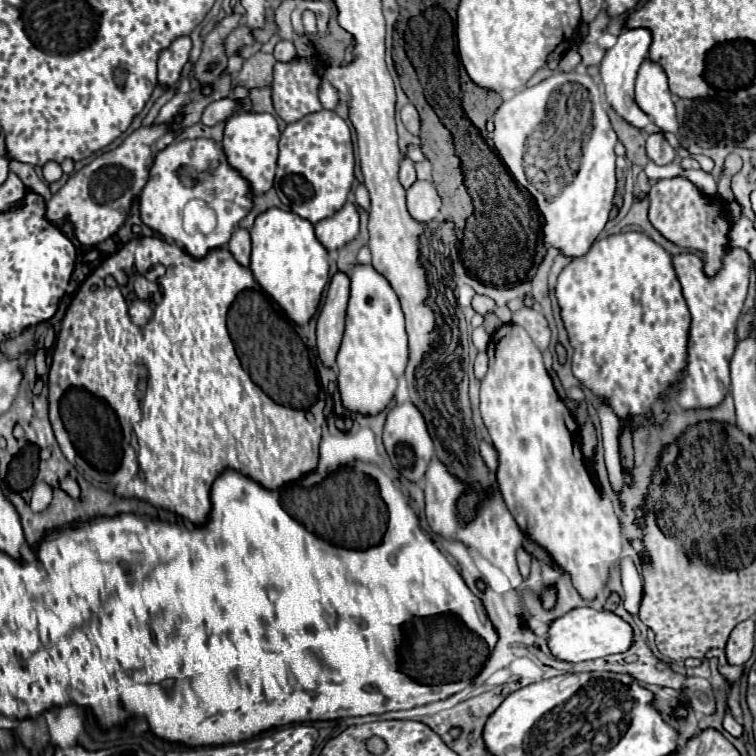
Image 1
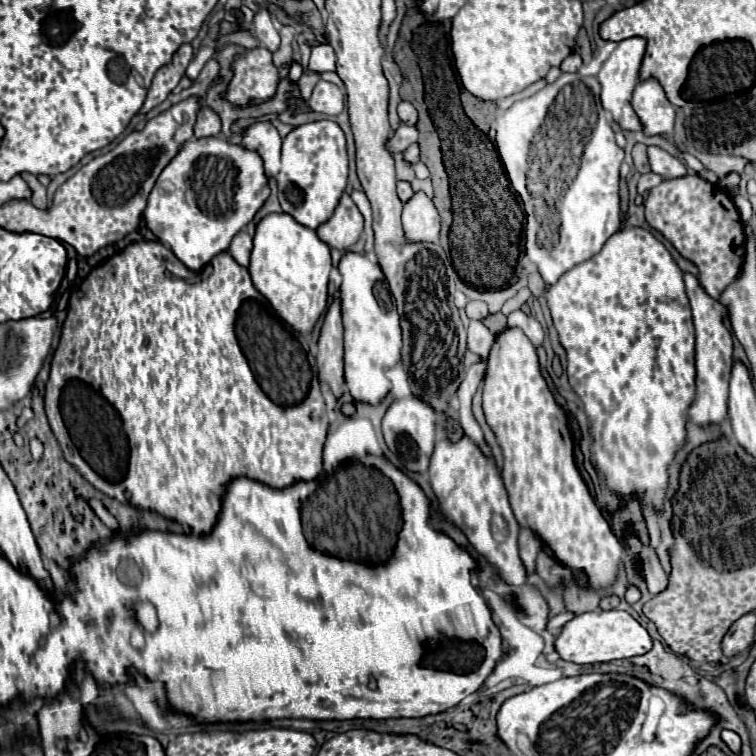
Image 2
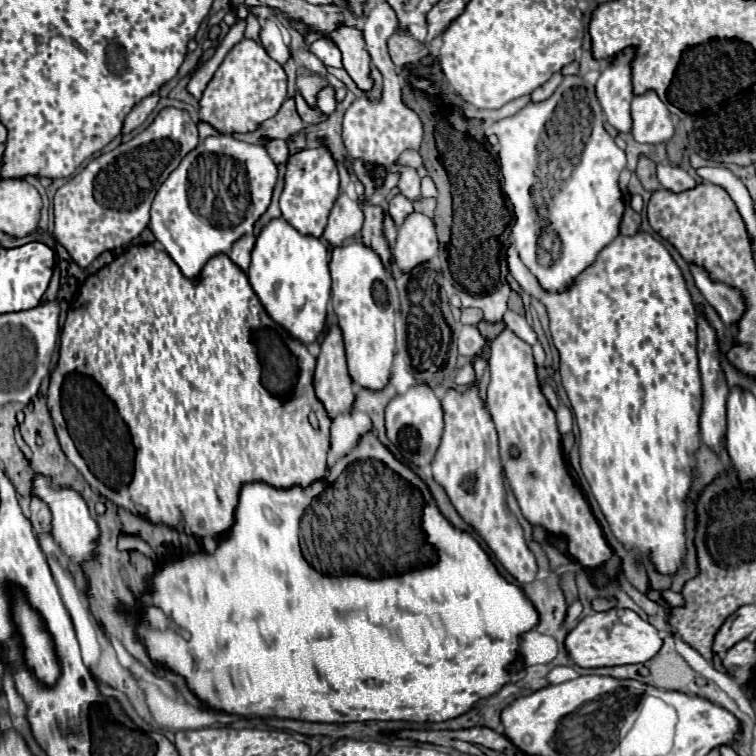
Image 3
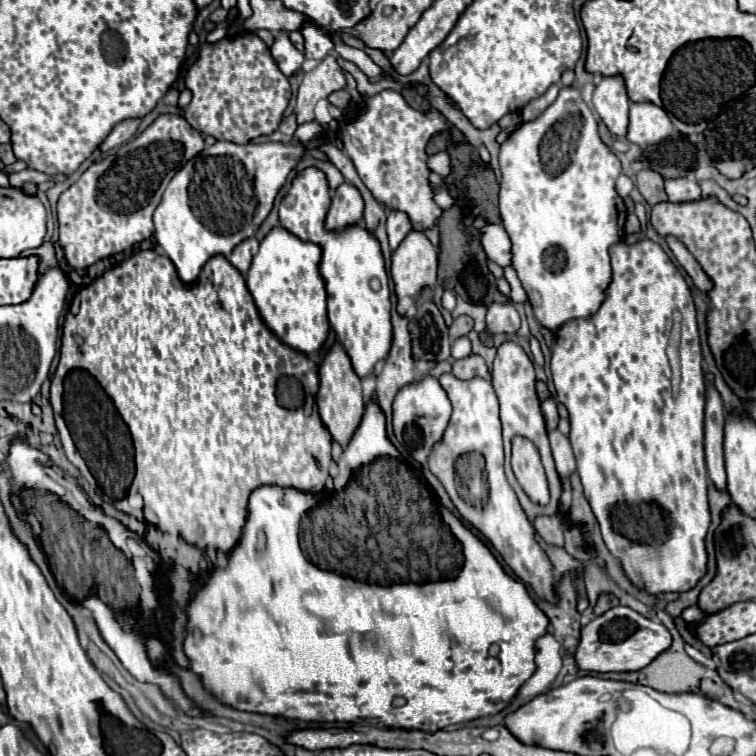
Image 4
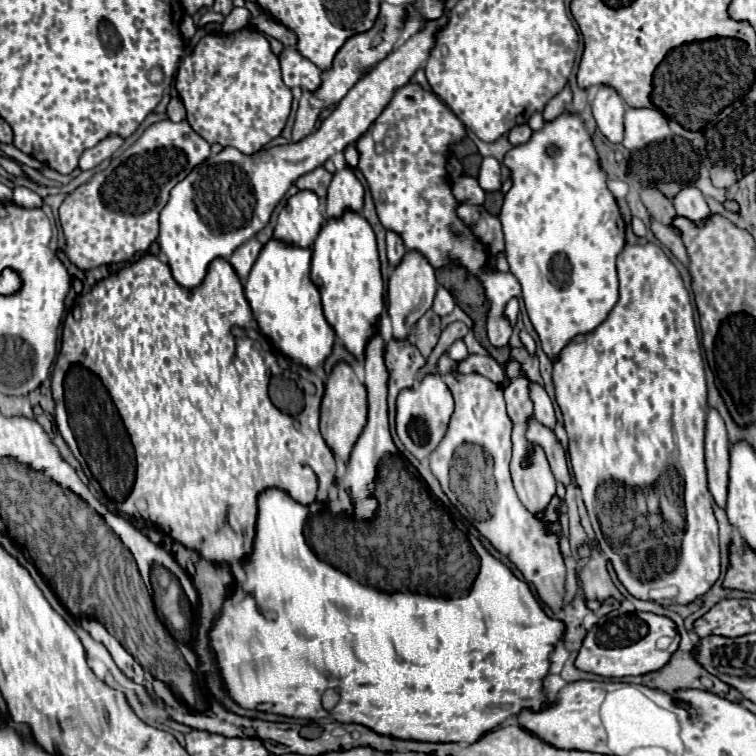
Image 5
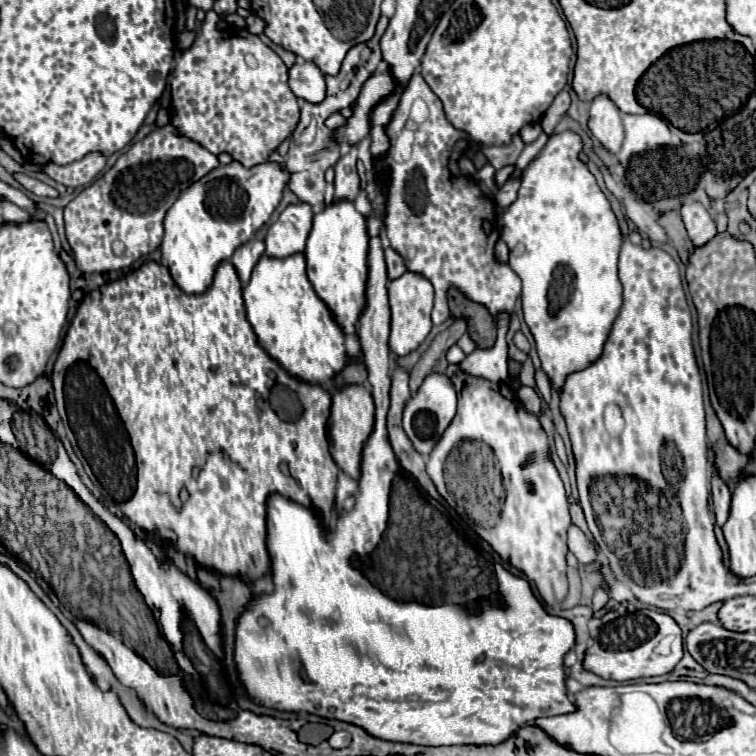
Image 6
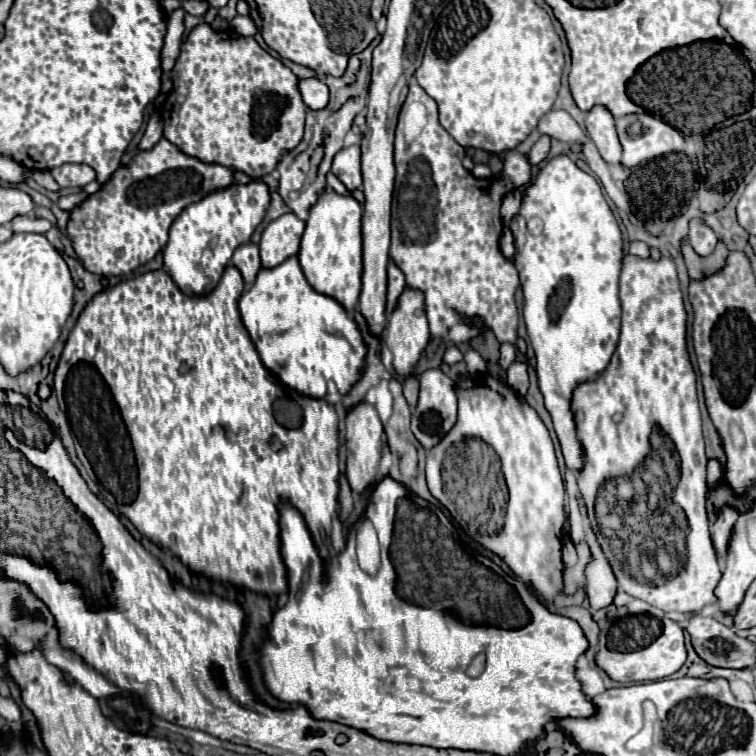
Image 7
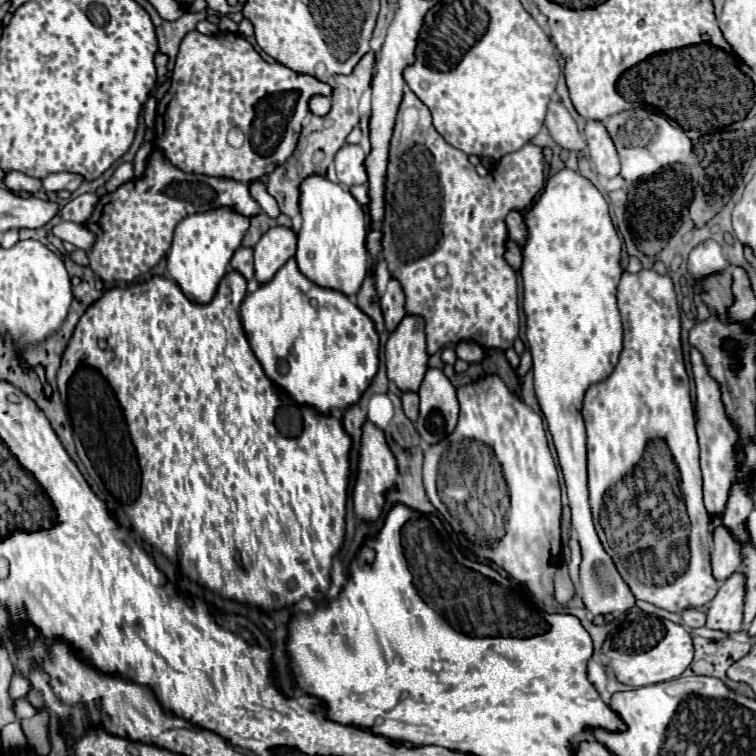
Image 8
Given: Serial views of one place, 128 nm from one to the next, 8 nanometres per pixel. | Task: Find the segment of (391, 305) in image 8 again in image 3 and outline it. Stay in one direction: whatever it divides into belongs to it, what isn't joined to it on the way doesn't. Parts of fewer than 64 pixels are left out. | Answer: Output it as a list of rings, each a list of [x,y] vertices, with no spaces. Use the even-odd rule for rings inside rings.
[[[402,194],[394,196],[394,198],[388,202],[388,214],[390,214],[390,218],[394,220],[396,226],[400,226],[400,224],[406,220],[406,216],[410,216],[412,212],[414,212],[412,202],[408,202],[408,198],[404,198]]]

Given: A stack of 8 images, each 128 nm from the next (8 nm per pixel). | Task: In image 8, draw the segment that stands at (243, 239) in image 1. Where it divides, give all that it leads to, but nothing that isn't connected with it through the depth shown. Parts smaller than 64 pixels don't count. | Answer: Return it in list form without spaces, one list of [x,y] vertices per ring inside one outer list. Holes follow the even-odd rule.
[[[238,248],[230,260],[230,268],[242,274],[248,284],[254,286],[254,266],[252,266],[252,248]]]

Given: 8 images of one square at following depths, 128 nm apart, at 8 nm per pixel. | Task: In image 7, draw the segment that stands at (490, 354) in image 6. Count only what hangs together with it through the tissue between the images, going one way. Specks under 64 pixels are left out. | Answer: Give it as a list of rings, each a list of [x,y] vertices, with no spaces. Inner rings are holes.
[[[502,344],[500,348],[500,366],[508,368],[516,360],[516,348],[512,344]],[[470,348],[470,350],[464,354],[464,362],[466,362],[467,370],[471,376],[487,371],[485,361],[474,348]]]

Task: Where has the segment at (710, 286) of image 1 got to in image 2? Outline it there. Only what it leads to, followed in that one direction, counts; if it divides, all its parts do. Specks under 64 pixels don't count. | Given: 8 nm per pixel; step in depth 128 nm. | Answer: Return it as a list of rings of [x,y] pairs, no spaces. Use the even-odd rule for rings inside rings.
[[[684,274],[686,294],[690,298],[694,326],[696,326],[696,398],[690,406],[690,420],[696,426],[712,426],[726,418],[728,414],[728,382],[732,374],[732,336],[724,324],[726,314],[718,300],[710,298],[704,288],[698,284],[698,278],[692,274]]]

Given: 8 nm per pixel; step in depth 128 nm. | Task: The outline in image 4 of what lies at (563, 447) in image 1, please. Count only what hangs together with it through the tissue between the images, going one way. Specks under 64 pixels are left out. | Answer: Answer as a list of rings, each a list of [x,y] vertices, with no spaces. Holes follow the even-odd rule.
[[[504,342],[500,348],[498,348],[498,354],[496,354],[496,360],[494,360],[494,366],[492,366],[492,384],[494,384],[494,390],[496,390],[496,396],[500,400],[500,418],[502,418],[502,436],[504,443],[504,469],[510,486],[514,488],[524,512],[528,514],[530,520],[534,520],[538,514],[556,514],[558,512],[558,498],[560,498],[560,478],[558,474],[554,474],[554,460],[552,460],[552,454],[550,454],[550,444],[548,444],[548,436],[546,431],[546,424],[544,418],[542,418],[542,412],[540,412],[540,400],[538,400],[538,394],[536,394],[536,378],[534,378],[534,366],[532,366],[532,360],[526,356],[526,352],[514,344],[514,342]],[[514,436],[523,436],[532,440],[538,450],[540,450],[541,462],[544,464],[544,470],[546,470],[546,476],[548,476],[548,484],[550,484],[550,502],[546,506],[540,506],[540,504],[534,504],[528,500],[526,492],[522,490],[522,486],[518,484],[516,476],[510,467],[510,450],[512,450],[511,442]]]

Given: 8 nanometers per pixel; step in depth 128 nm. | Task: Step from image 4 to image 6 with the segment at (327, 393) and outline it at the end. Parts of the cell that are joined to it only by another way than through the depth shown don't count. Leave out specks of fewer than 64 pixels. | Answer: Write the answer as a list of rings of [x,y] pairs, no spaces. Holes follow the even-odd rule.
[[[346,386],[338,394],[332,396],[330,420],[328,420],[328,436],[330,436],[330,454],[350,478],[360,478],[362,450],[366,440],[374,430],[374,400],[372,394],[364,386]]]

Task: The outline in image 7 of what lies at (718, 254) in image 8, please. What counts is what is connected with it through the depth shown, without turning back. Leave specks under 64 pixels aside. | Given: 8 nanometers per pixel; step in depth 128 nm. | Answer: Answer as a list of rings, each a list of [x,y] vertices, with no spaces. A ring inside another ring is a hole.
[[[700,220],[690,222],[688,240],[690,240],[690,246],[694,248],[694,252],[698,256],[710,256],[718,244],[716,234],[708,226],[704,226]]]

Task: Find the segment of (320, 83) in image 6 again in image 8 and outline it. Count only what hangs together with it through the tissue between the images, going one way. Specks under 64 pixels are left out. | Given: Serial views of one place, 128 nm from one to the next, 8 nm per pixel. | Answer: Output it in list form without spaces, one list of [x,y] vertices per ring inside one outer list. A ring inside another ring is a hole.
[[[314,96],[312,102],[310,102],[310,110],[312,110],[312,114],[316,114],[316,116],[326,116],[326,114],[330,112],[330,104],[332,104],[332,98]]]

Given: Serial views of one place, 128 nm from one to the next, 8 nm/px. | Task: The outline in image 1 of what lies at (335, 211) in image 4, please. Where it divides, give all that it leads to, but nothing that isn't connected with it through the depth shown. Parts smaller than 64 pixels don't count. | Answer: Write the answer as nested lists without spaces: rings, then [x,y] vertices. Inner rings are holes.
[[[346,202],[332,218],[316,222],[316,238],[326,250],[338,250],[358,236],[360,214],[352,202]]]

